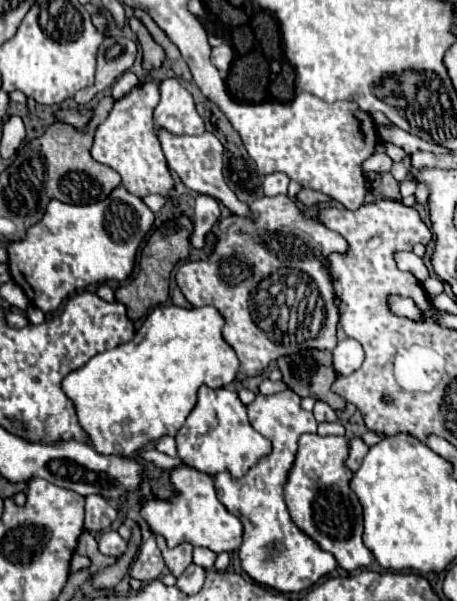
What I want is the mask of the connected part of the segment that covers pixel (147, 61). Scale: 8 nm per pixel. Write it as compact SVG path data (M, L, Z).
M132 17L128 23L130 23L132 31L136 33L140 45L142 45L142 67L148 69L148 71L158 69L162 65L164 57L166 57L164 49L160 49L160 45L152 39L152 35L144 29L144 25L136 17Z

